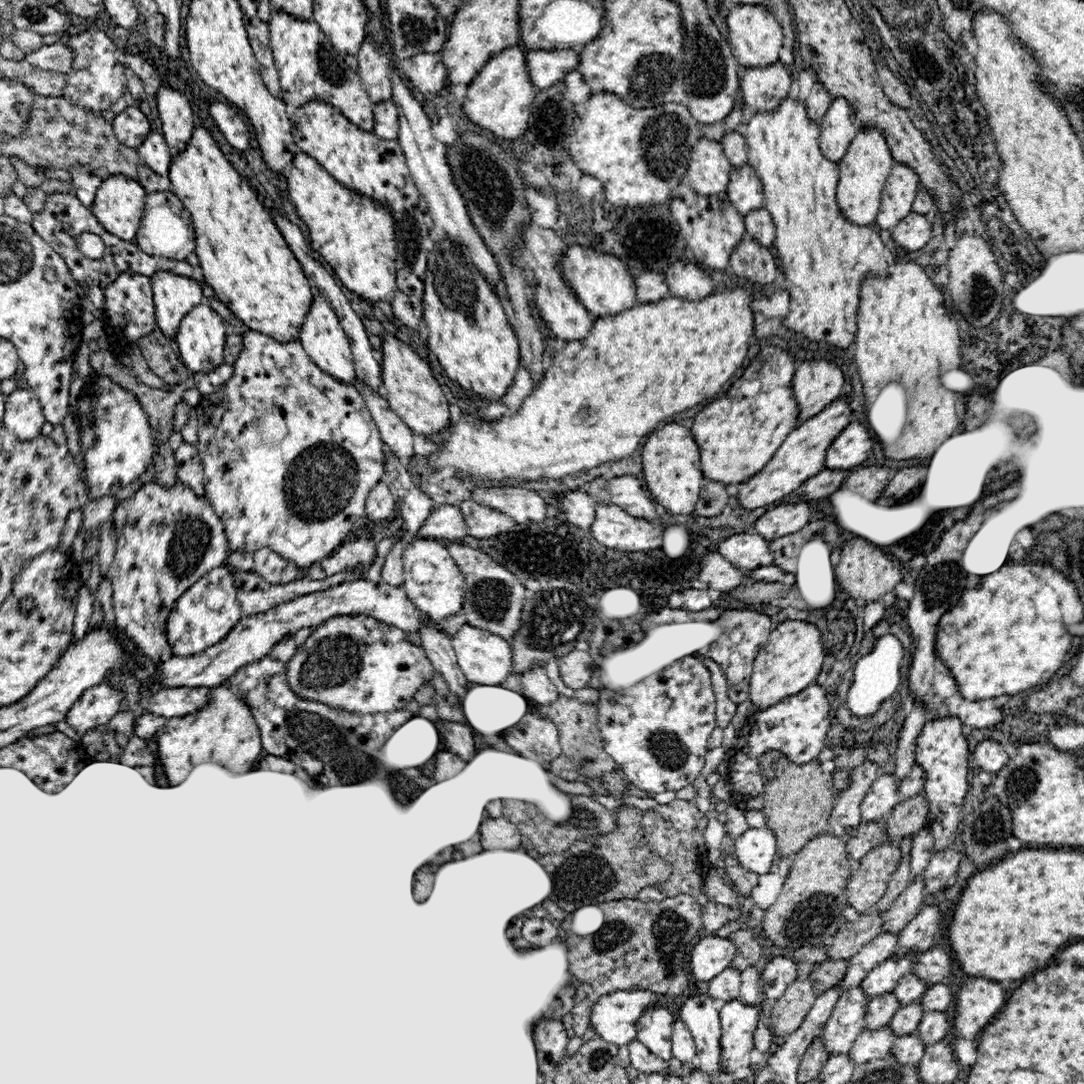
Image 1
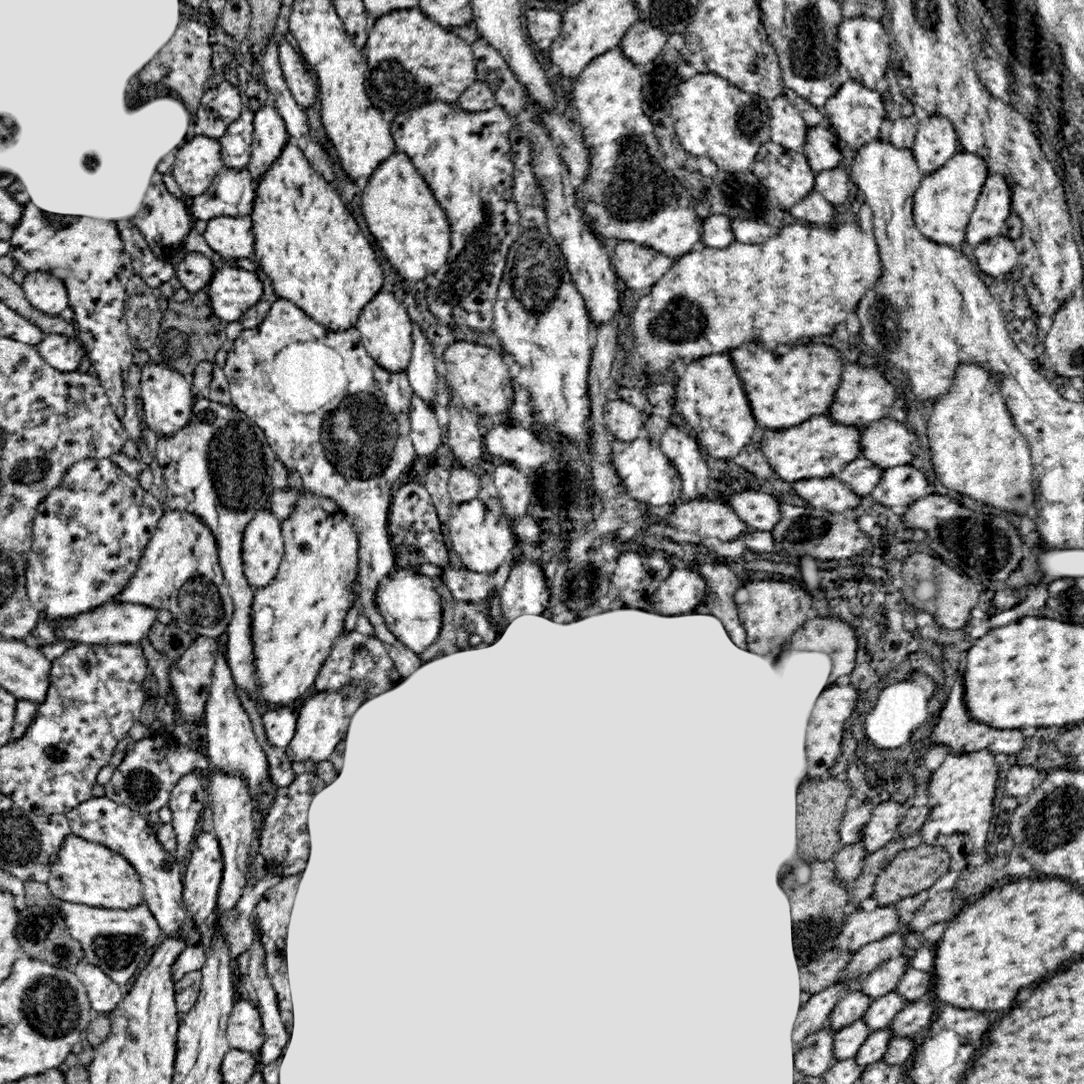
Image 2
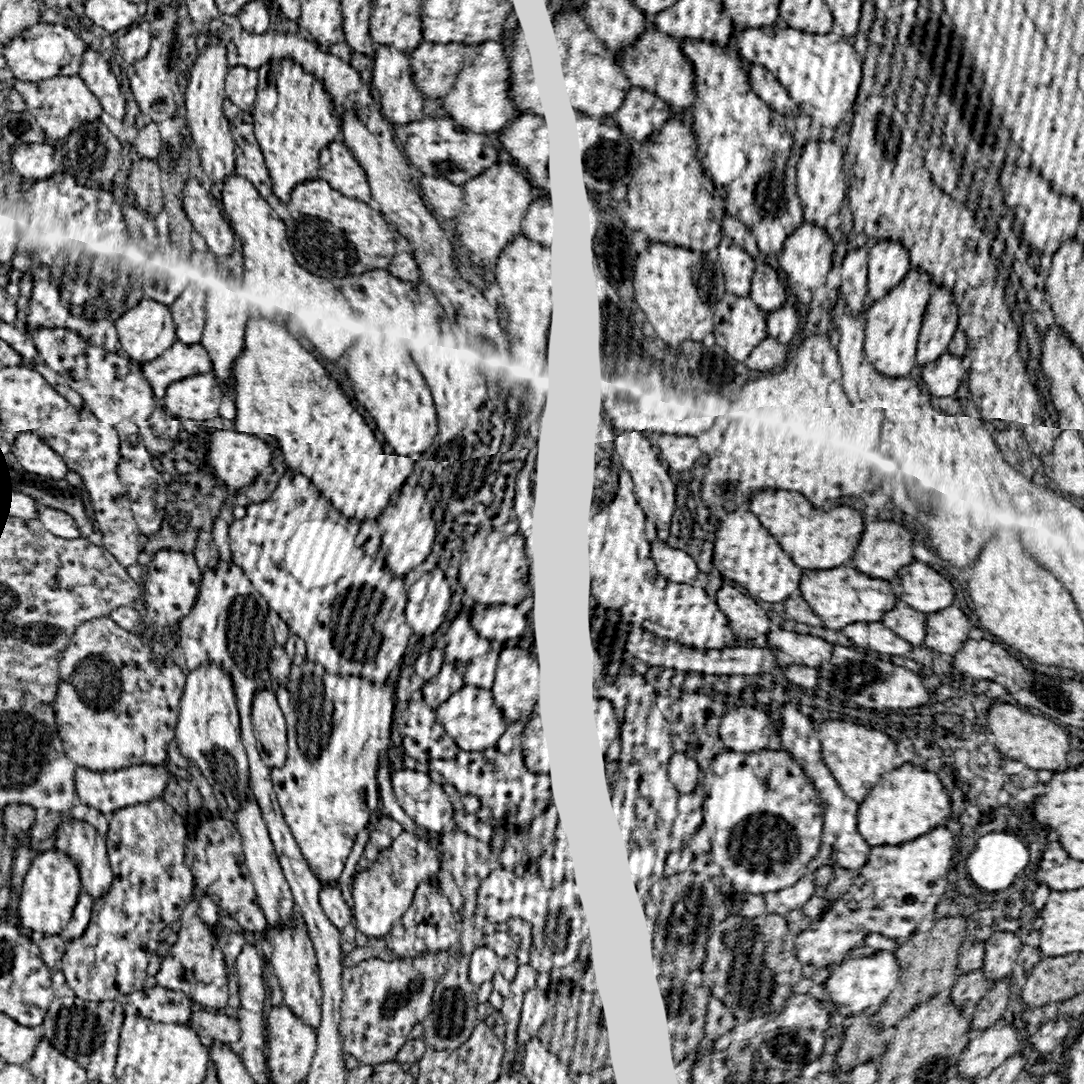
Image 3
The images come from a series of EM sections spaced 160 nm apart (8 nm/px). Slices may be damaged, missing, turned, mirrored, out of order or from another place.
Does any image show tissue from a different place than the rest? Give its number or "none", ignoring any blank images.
none

